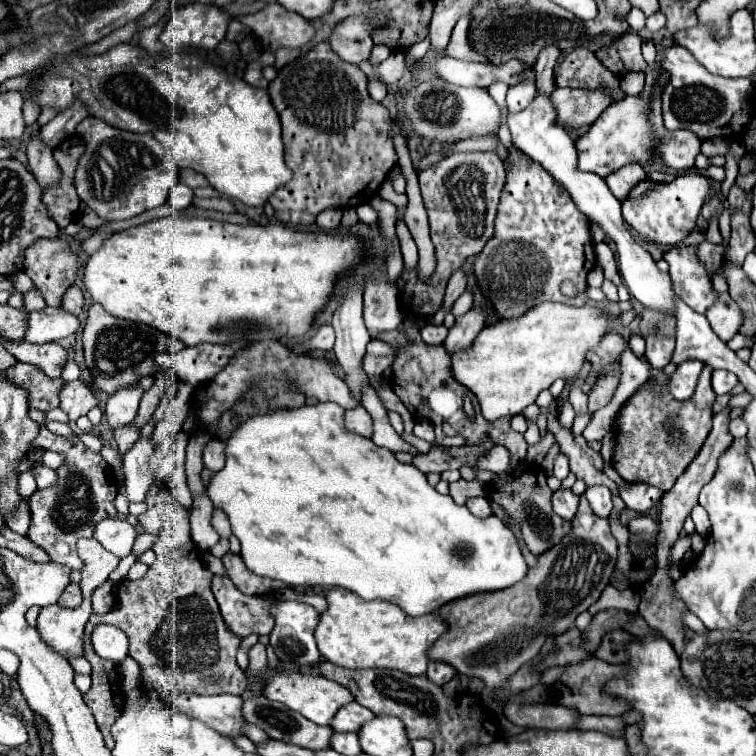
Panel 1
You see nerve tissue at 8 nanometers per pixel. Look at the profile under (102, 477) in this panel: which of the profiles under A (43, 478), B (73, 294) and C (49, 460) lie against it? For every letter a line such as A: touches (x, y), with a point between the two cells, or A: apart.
A: touches (53, 484)
B: apart
C: touches (59, 452)

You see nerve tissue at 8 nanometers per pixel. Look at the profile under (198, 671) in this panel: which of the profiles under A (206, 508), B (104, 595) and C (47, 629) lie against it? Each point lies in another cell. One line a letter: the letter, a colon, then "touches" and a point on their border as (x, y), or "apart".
A: touches (190, 533)
B: touches (112, 606)
C: touches (84, 633)

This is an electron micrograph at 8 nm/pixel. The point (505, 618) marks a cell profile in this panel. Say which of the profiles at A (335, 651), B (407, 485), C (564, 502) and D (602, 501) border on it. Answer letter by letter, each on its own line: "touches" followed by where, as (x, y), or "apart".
A: touches (442, 635)
B: touches (484, 591)
C: touches (576, 509)
D: touches (592, 509)

